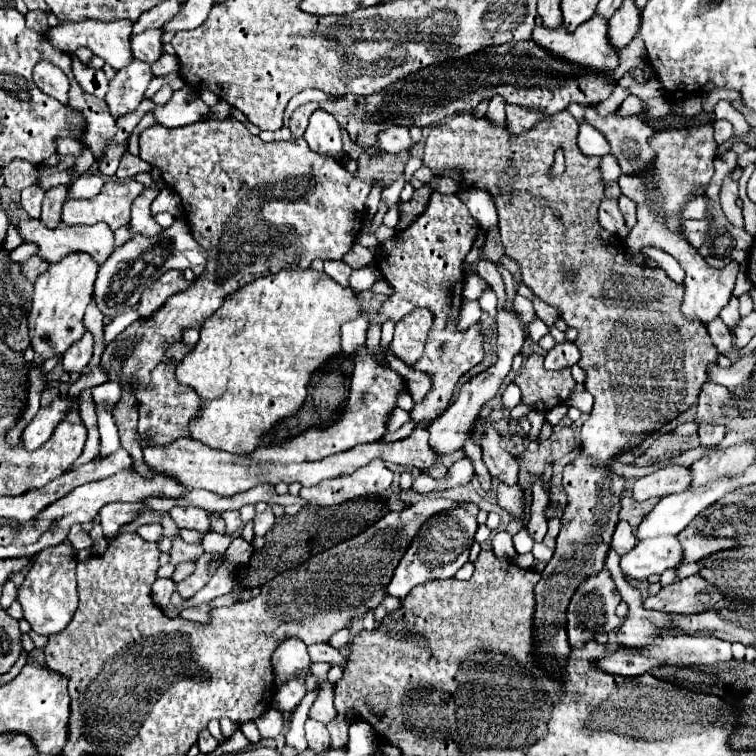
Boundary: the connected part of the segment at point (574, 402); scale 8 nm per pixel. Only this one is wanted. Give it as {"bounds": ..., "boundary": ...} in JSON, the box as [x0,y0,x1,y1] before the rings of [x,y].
{"bounds":[565,390,594,414],"boundary":[[[586,390],[581,392],[573,392],[565,401],[568,407],[576,407],[583,414],[589,414],[592,410],[594,398]]]}

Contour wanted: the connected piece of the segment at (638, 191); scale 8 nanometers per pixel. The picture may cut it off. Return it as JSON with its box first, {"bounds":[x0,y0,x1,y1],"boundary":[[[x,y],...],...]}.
{"bounds":[619,124,739,324],"boundary":[[[703,124],[703,126],[693,126],[693,128],[683,128],[683,130],[663,130],[655,132],[651,138],[653,150],[657,150],[657,158],[653,162],[653,170],[645,174],[645,178],[629,178],[621,176],[619,178],[619,188],[625,196],[637,202],[637,224],[631,230],[629,238],[625,240],[625,246],[629,252],[639,252],[641,246],[655,246],[671,254],[681,268],[685,270],[685,296],[681,304],[683,316],[693,322],[709,324],[713,322],[721,308],[727,306],[733,286],[735,286],[735,276],[739,272],[737,262],[729,262],[723,268],[711,268],[703,256],[697,254],[693,246],[685,242],[685,238],[679,234],[679,210],[687,202],[689,194],[697,186],[707,186],[715,168],[715,150],[717,144],[713,140],[713,126]]]}

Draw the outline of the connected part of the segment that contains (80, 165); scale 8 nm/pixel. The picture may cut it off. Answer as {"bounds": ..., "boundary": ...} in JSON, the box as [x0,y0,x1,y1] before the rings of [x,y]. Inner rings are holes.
{"bounds":[67,146,95,186],"boundary":[[[85,146],[85,148],[83,148],[83,154],[81,154],[81,156],[73,162],[73,166],[71,166],[71,172],[73,172],[73,174],[71,174],[71,182],[69,182],[67,186],[71,186],[81,174],[85,174],[85,172],[93,166],[93,162],[95,162],[95,158],[93,158],[91,150]]]}

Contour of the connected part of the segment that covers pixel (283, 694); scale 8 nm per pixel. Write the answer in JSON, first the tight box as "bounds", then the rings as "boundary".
{"bounds":[275,680,307,712],"boundary":[[[289,680],[285,686],[281,686],[277,692],[275,692],[275,702],[279,704],[281,710],[285,712],[293,712],[295,706],[301,702],[301,698],[307,694],[307,686],[305,686],[305,680]]]}

